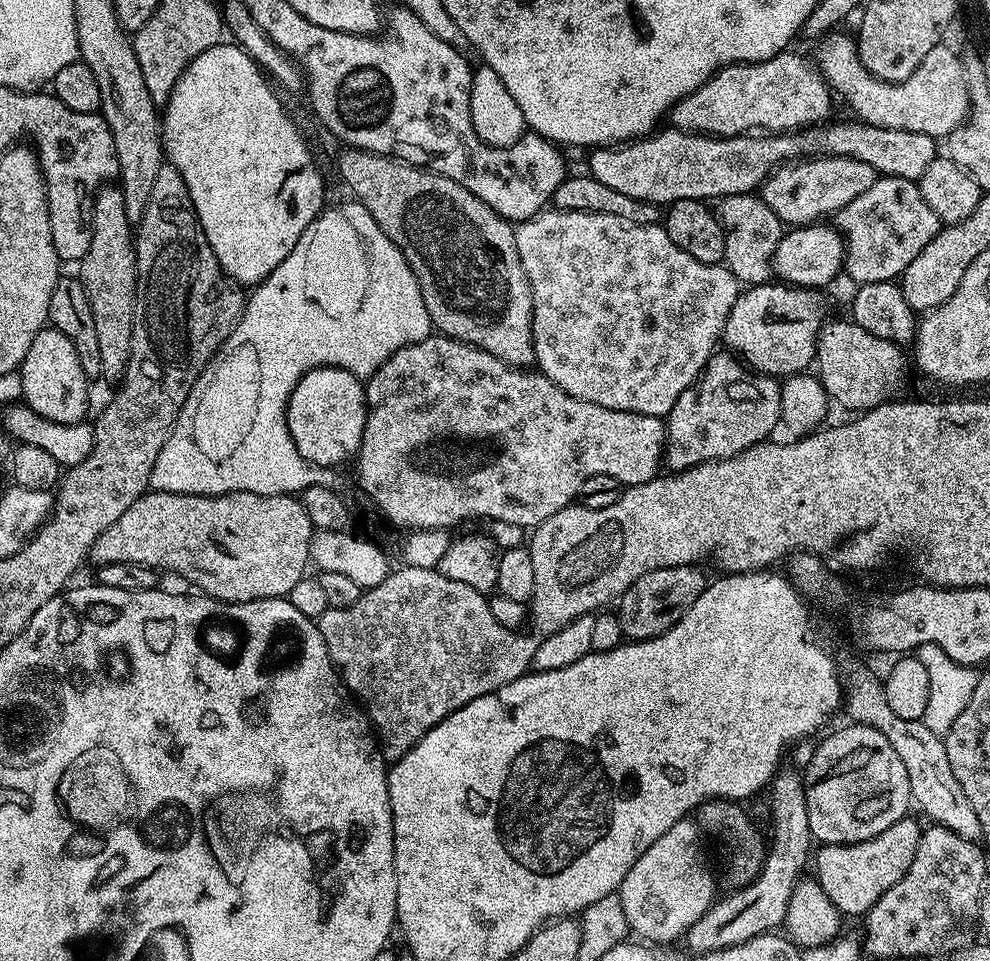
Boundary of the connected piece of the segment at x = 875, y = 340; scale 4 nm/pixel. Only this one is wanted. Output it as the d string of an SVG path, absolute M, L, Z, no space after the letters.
M829 319L816 339L814 368L829 401L836 403L837 400L844 408L867 410L888 403L899 393L896 391L904 384L904 351L893 340L862 330L851 319Z

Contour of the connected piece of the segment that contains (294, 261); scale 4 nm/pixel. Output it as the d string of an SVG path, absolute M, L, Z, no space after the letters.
M349 202L325 207L319 216L306 226L302 238L290 250L288 257L272 271L260 284L251 289L244 305L244 312L234 326L234 330L226 339L224 345L216 351L212 361L205 366L202 374L194 382L182 410L172 427L170 438L166 438L166 446L158 454L158 462L154 462L154 470L150 474L150 485L158 492L173 492L174 494L190 494L191 496L225 496L227 492L253 492L263 496L287 496L301 494L312 486L324 486L335 489L336 472L331 468L323 468L317 464L306 462L302 454L298 454L298 446L294 446L294 438L288 433L288 399L294 386L311 368L345 368L350 374L367 378L375 374L382 362L386 362L398 350L410 346L414 342L422 342L427 336L433 335L432 319L422 302L422 290L418 286L418 278L414 278L414 270L406 262L402 250L386 238L382 226L370 218L370 210L366 206Z

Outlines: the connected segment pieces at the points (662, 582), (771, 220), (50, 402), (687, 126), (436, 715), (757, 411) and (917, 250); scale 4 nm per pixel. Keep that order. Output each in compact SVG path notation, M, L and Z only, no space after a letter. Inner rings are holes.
M687 564L642 574L642 578L628 587L618 601L618 615L625 637L629 641L649 640L670 630L670 626L674 626L674 622L678 622L678 618L682 618L682 614L694 606L698 594L702 594L702 590L708 587L710 580L709 577L704 577L702 569L703 567Z
M747 192L723 197L714 211L724 227L723 263L740 281L741 285L766 284L773 279L772 255L778 250L778 242L784 236L785 225L780 223L778 214L766 206L759 195Z
M51 326L43 328L34 342L30 342L30 350L26 350L18 375L22 382L23 403L42 414L42 418L50 418L50 422L59 424L78 424L87 417L84 415L88 412L90 378L82 370L78 350L74 350L74 342L70 342L66 334Z
M793 50L779 52L774 58L753 64L731 64L713 76L694 94L682 98L670 113L671 127L682 132L699 132L701 136L743 136L745 134L779 134L795 132L825 123L832 112L834 93L811 59L799 56Z
M405 566L393 567L388 573L388 577L383 580L378 586L361 591L358 602L354 602L354 606L349 608L328 608L321 614L319 618L320 633L326 642L326 650L332 659L332 665L336 671L340 673L340 678L343 687L362 705L377 737L380 746L380 751L383 752L385 761L395 762L401 760L407 752L409 752L417 742L427 734L427 732L445 720L448 715L456 708L461 708L467 702L472 702L474 698L481 697L486 693L492 693L494 690L501 688L502 685L508 684L512 680L516 680L521 676L519 669L514 668L510 670L510 664L498 664L494 660L484 660L478 658L474 652L474 632L476 632L476 614L482 612L482 608L476 606L476 598L472 592L472 586L458 580L450 580L442 575L436 568L420 569L410 568ZM476 666L490 666L492 670L474 670Z
M717 351L700 379L674 402L666 417L663 463L673 473L685 472L711 460L725 460L755 444L765 443L780 424L780 385L775 376L749 370L733 353Z
M880 176L870 190L858 194L854 202L848 202L834 217L834 227L844 237L843 271L853 280L853 285L870 282L895 281L903 277L906 266L922 254L930 238L938 234L942 221L922 198L917 181Z

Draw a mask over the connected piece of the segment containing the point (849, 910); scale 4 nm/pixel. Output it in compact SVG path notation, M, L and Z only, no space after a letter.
M905 818L894 822L882 834L857 844L820 844L814 852L814 879L822 886L822 890L834 902L834 906L845 917L863 917L910 870L910 862L914 862L914 854L918 851L918 842L922 824L913 818Z

